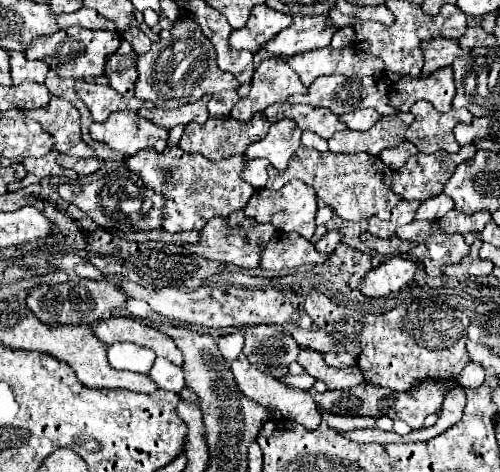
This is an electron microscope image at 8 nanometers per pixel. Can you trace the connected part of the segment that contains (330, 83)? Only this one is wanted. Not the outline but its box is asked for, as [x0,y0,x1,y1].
[289,76,397,116]

